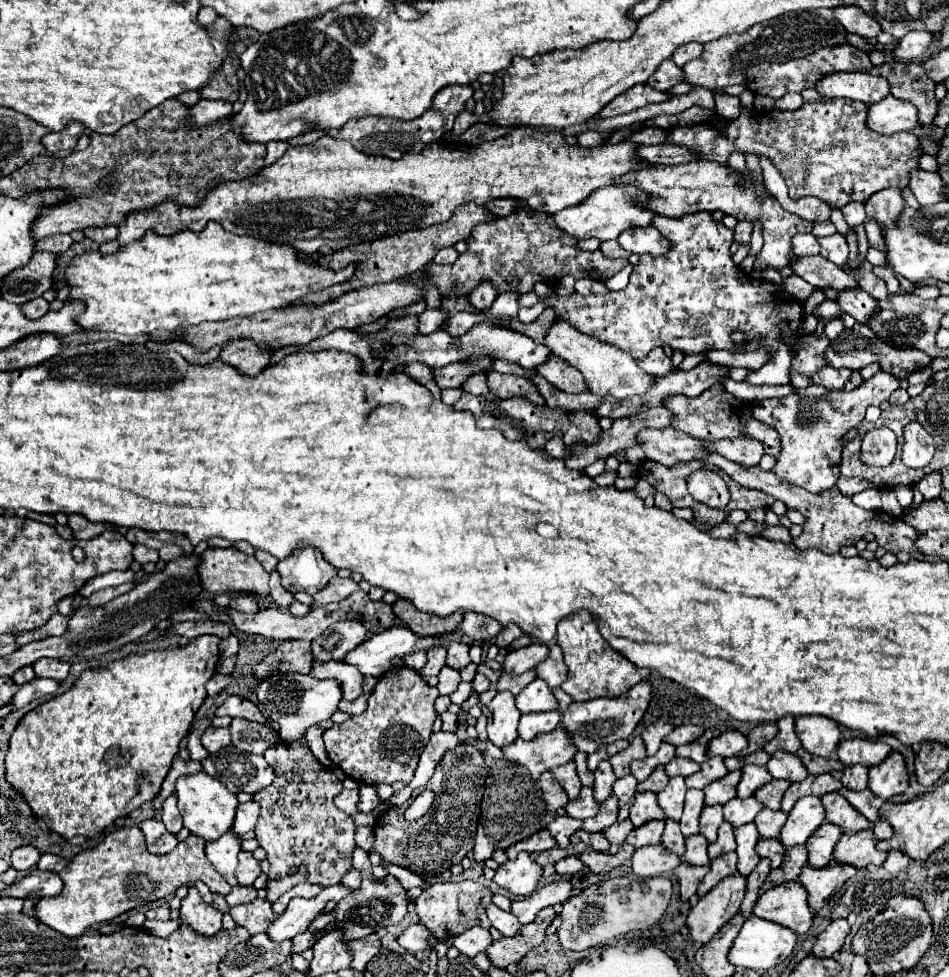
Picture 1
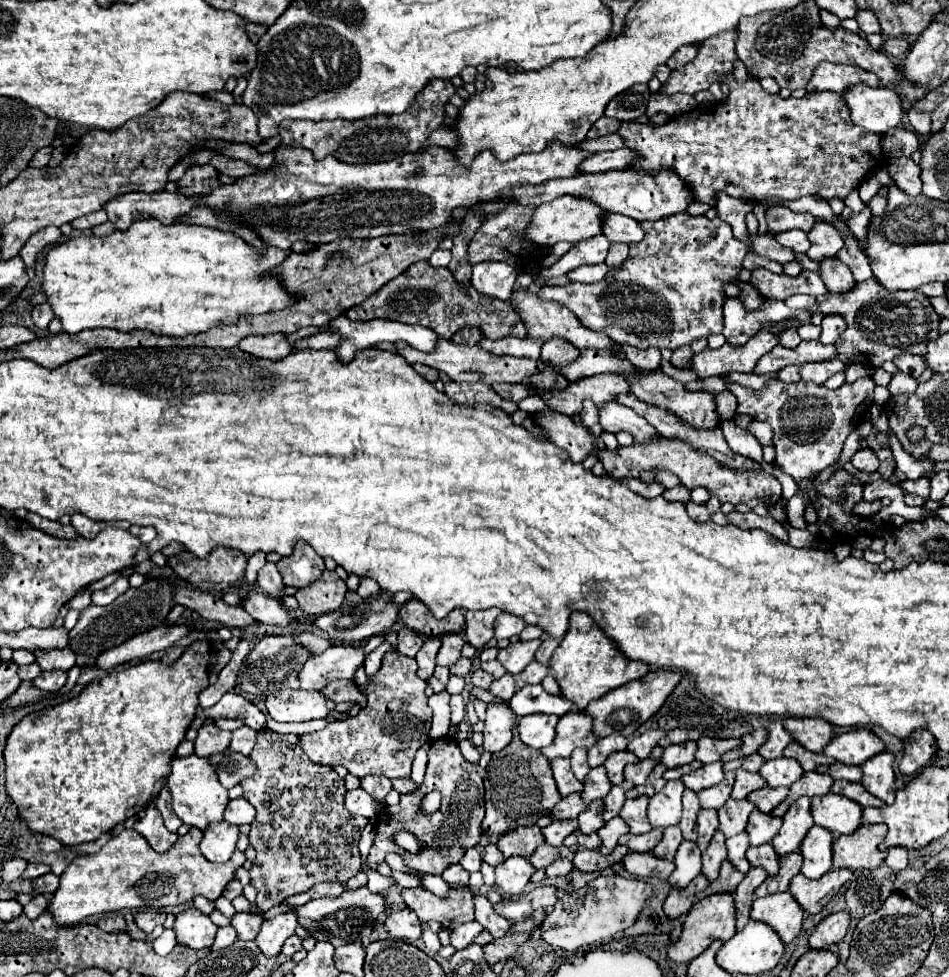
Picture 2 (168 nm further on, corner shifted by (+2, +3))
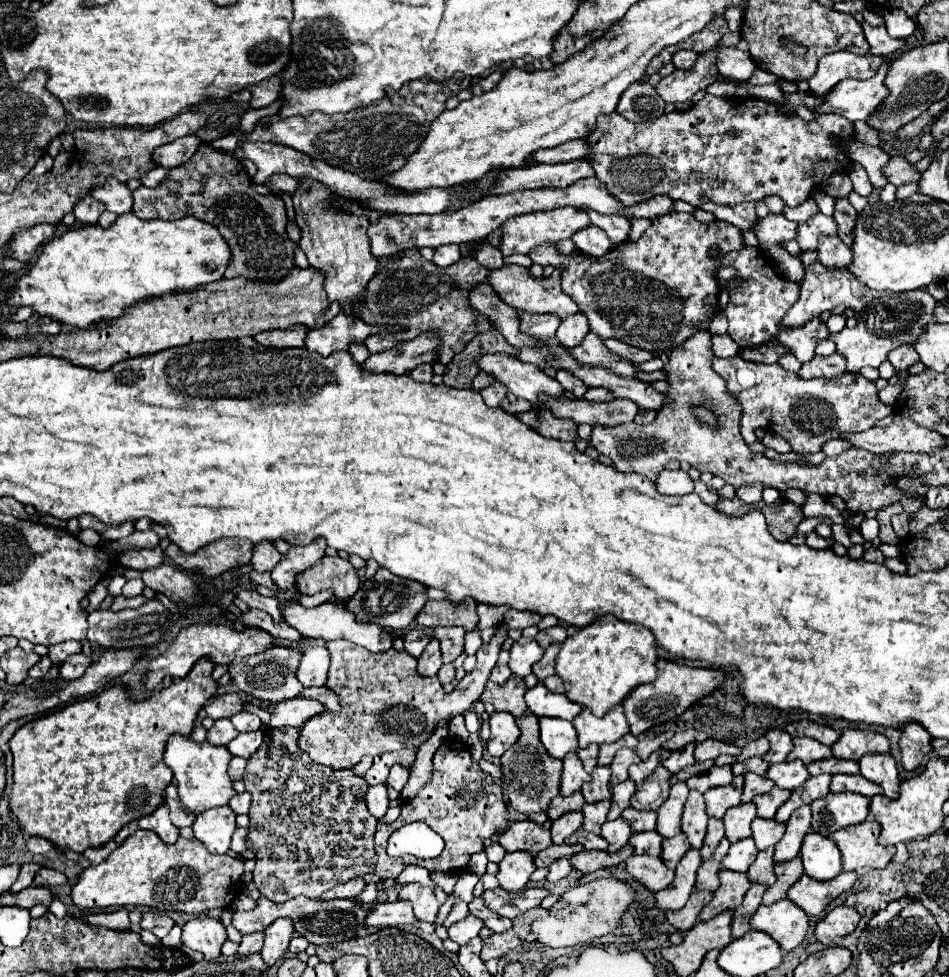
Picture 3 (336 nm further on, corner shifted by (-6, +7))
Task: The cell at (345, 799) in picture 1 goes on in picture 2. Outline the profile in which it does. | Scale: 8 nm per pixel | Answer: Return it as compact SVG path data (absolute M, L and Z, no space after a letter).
M361 788L347 792L347 796L345 796L345 806L347 806L347 810L349 810L351 814L359 814L359 816L365 816L365 818L373 818L373 816L379 812L379 808L381 808L381 804L377 804L377 802L375 802L365 790L361 790Z

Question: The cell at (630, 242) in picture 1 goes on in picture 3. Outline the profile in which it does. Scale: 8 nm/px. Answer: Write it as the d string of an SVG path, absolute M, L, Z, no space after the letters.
M585 210L585 212L589 214L591 224L603 228L613 244L621 244L629 238L631 222L627 218L623 218L623 216L605 216L605 214L599 214L595 210Z

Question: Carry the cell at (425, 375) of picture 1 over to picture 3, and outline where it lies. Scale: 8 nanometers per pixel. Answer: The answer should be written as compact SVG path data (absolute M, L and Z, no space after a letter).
M421 364L421 366L417 366L411 374L413 374L413 378L415 378L417 382L431 382L431 378L433 378L433 368L431 368L431 364Z

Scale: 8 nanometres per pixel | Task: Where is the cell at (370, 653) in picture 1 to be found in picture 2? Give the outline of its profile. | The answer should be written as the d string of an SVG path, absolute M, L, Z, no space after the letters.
M373 636L361 646L329 646L323 654L309 656L305 668L299 672L303 690L321 690L333 680L351 680L353 672L363 664L365 656L375 650L385 638Z

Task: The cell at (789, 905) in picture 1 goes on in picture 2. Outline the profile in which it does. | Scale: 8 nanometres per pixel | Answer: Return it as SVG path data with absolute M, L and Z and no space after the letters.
M789 892L757 898L751 908L751 920L769 924L779 938L789 944L797 938L803 924L803 908Z

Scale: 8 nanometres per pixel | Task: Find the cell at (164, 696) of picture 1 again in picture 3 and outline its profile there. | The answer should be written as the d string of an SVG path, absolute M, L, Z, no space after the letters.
M201 658L185 680L175 680L169 688L163 688L145 700L133 700L129 686L115 684L97 696L69 704L21 726L9 742L13 752L9 808L27 834L51 840L61 852L83 852L107 844L125 824L159 808L165 788L173 780L171 770L163 764L165 744L173 734L189 736L193 732L199 710L217 694L217 682L211 672L211 660Z

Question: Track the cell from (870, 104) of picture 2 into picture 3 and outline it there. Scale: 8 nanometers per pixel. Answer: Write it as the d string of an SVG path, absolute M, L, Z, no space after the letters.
M884 59L883 66L869 80L841 80L841 84L825 96L821 112L837 112L851 122L869 120L869 116L885 102L885 96L889 96L889 88L883 80L890 64L889 59Z

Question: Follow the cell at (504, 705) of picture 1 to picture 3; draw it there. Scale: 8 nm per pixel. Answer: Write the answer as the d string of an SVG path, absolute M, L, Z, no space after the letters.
M493 712L489 718L491 738L487 740L487 750L491 756L501 756L519 738L519 728L509 712Z

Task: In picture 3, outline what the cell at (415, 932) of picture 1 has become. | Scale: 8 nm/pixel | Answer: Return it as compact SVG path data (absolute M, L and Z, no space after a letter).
M397 900L393 904L375 904L373 912L369 912L367 926L413 926L415 922L417 918L413 914L413 906L405 900Z

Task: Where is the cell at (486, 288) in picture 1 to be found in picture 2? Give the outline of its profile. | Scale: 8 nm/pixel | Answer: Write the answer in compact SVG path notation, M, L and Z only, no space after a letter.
M481 262L473 266L471 284L479 294L493 296L511 304L511 290L515 286L517 274L517 268L505 262Z

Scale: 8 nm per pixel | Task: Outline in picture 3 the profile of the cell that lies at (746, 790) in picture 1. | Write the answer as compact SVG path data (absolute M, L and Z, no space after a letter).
M747 772L747 774L745 774L745 788L743 788L741 800L743 800L743 802L751 802L757 794L769 792L773 786L775 786L775 784L773 784L767 776L759 776L759 774Z

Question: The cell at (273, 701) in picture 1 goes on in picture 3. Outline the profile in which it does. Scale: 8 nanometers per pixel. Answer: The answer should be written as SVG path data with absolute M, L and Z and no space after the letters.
M293 698L279 702L271 712L271 722L267 728L283 728L283 726L301 726L313 716L325 712L325 706L311 698Z

